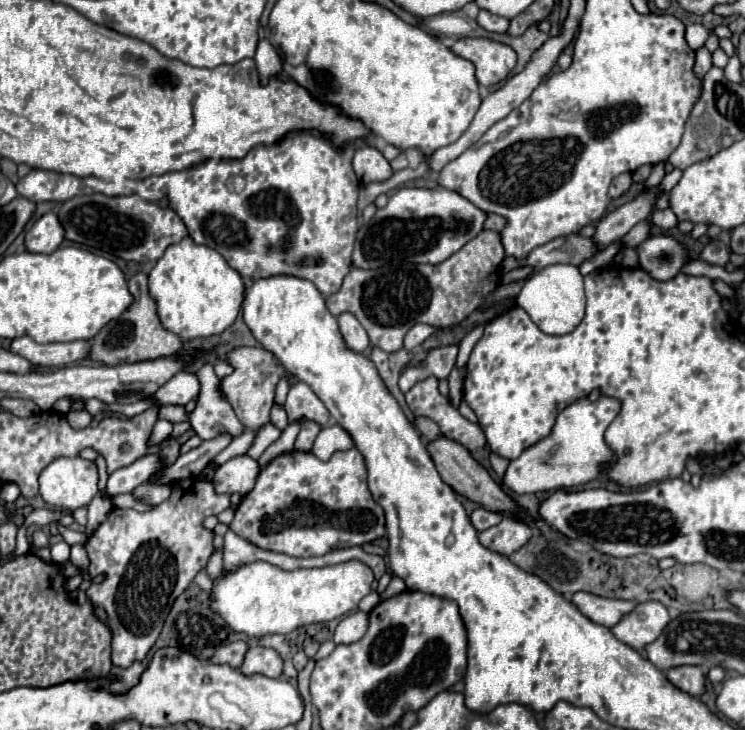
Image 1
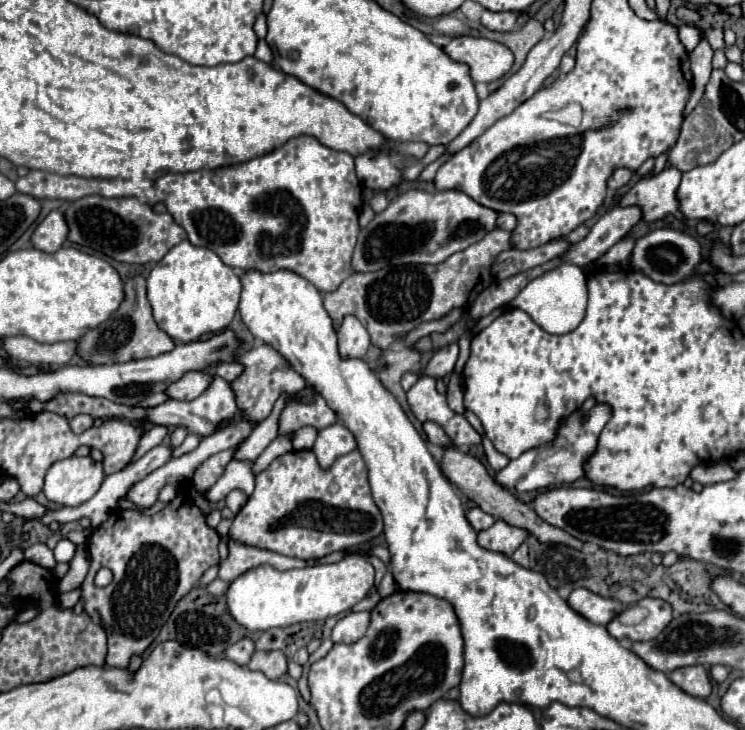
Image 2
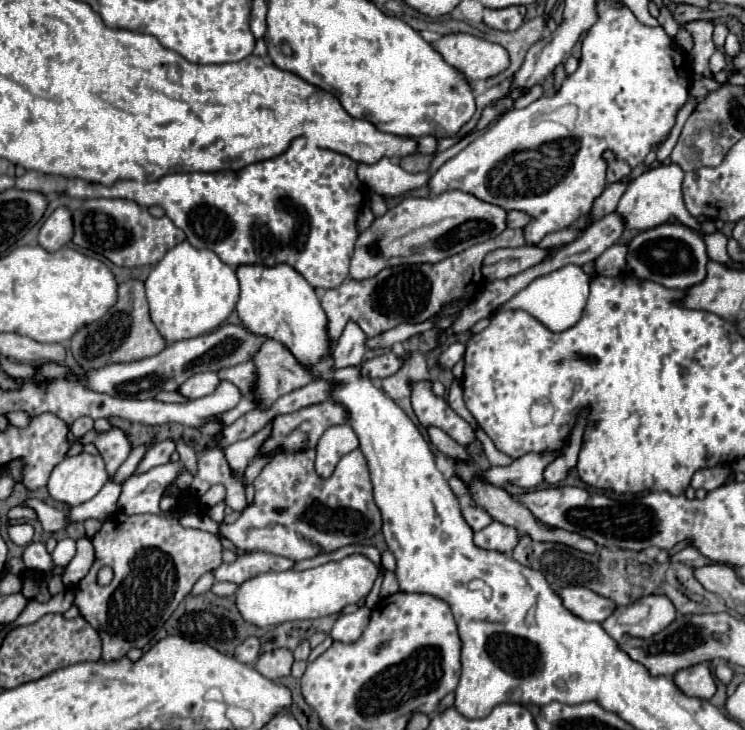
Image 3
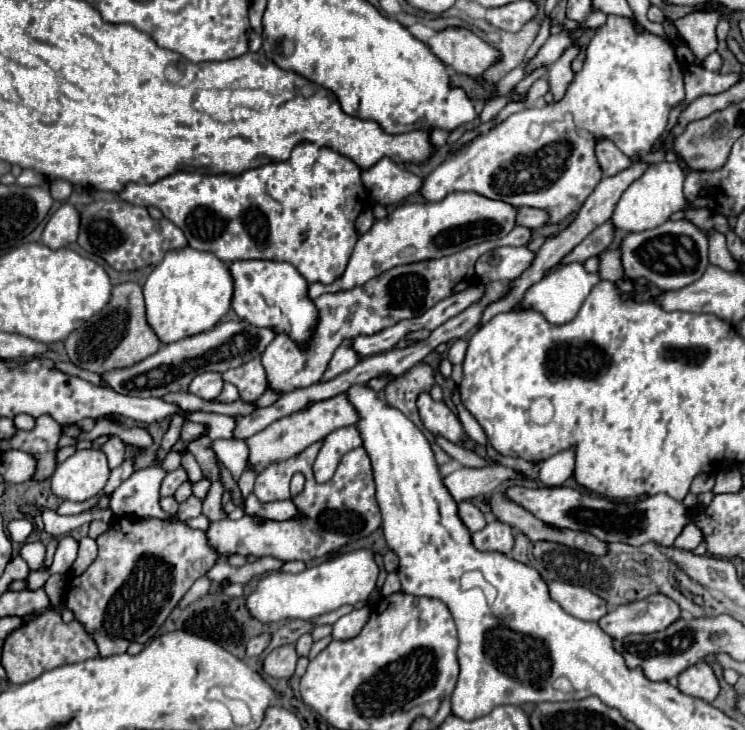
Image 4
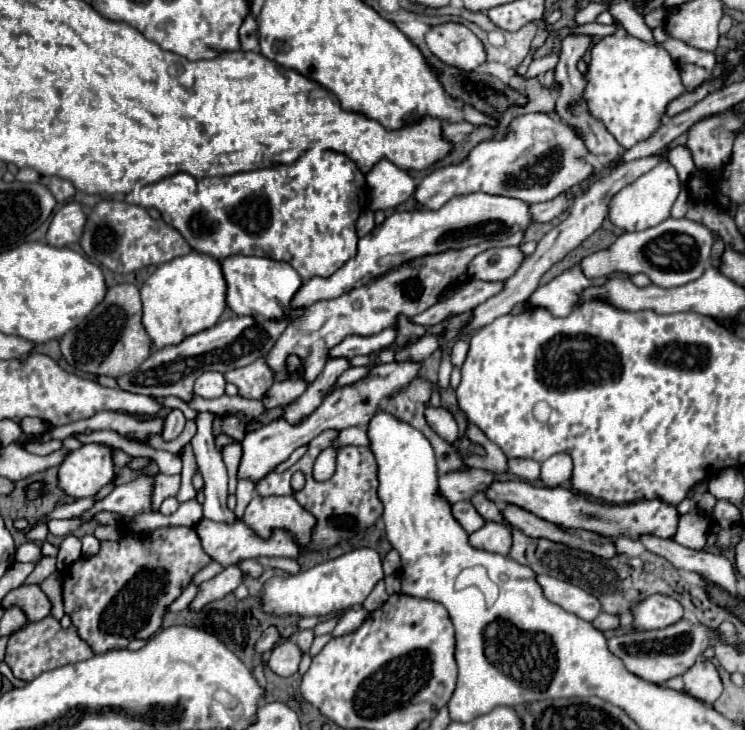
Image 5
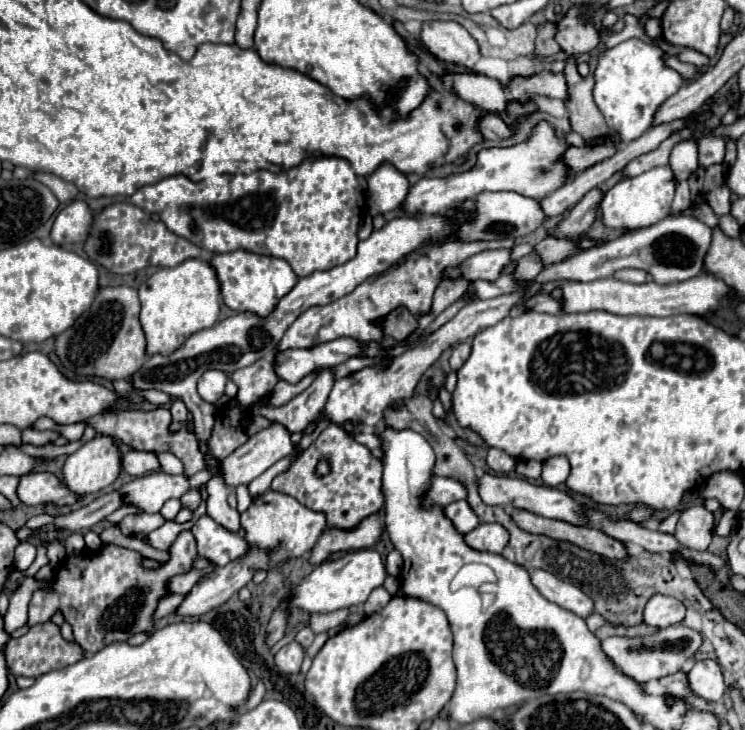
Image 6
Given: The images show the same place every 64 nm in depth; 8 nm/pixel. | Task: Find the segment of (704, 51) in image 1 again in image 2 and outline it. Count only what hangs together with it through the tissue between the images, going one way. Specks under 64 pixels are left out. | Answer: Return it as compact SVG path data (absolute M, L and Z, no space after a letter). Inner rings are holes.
M702 30L702 40L698 42L698 46L690 52L690 68L692 68L692 74L694 74L694 88L692 88L692 94L690 94L690 100L684 108L684 116L688 116L694 106L698 104L698 100L702 98L704 94L704 86L708 84L710 80L710 72L712 72L712 54L714 50L710 48L708 40L706 40L706 30Z

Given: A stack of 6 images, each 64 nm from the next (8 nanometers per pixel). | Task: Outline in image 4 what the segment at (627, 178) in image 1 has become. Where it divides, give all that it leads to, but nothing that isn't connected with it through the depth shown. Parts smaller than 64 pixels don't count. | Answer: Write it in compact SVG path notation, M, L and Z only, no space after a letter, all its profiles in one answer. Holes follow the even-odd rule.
M598 138L596 140L596 158L598 158L598 164L602 168L602 174L604 176L612 176L616 172L620 172L622 168L628 168L630 166L630 158L608 138Z

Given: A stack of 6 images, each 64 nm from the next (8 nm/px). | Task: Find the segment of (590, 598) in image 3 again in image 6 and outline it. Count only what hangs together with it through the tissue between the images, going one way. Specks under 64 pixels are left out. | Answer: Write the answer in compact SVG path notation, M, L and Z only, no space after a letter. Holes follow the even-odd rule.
M532 570L530 580L546 600L574 612L576 616L586 618L592 612L594 602L574 584L568 584L546 570Z

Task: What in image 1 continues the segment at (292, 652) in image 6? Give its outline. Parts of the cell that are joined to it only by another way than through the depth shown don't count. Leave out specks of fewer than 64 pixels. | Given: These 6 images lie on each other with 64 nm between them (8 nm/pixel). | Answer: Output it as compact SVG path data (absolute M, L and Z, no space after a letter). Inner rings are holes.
M256 644L250 646L246 660L242 664L242 672L246 674L264 674L268 678L280 678L284 668L284 660L272 648L260 648Z

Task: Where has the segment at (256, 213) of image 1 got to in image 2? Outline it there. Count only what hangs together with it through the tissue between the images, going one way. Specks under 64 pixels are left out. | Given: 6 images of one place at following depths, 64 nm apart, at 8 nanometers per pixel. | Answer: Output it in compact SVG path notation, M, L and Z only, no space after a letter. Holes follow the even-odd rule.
M298 136L288 140L282 148L248 160L238 166L226 166L216 170L196 170L196 172L170 172L156 180L88 180L80 176L60 176L52 172L30 170L24 178L18 178L16 190L30 194L34 198L62 198L78 200L84 196L100 194L104 198L124 198L134 196L144 204L164 202L174 222L182 226L188 234L188 240L194 246L204 246L214 250L220 260L232 268L240 270L292 270L312 282L320 292L336 290L344 278L352 274L350 260L358 238L358 212L362 206L362 186L354 172L354 158L346 152L336 152L322 146L316 138Z

